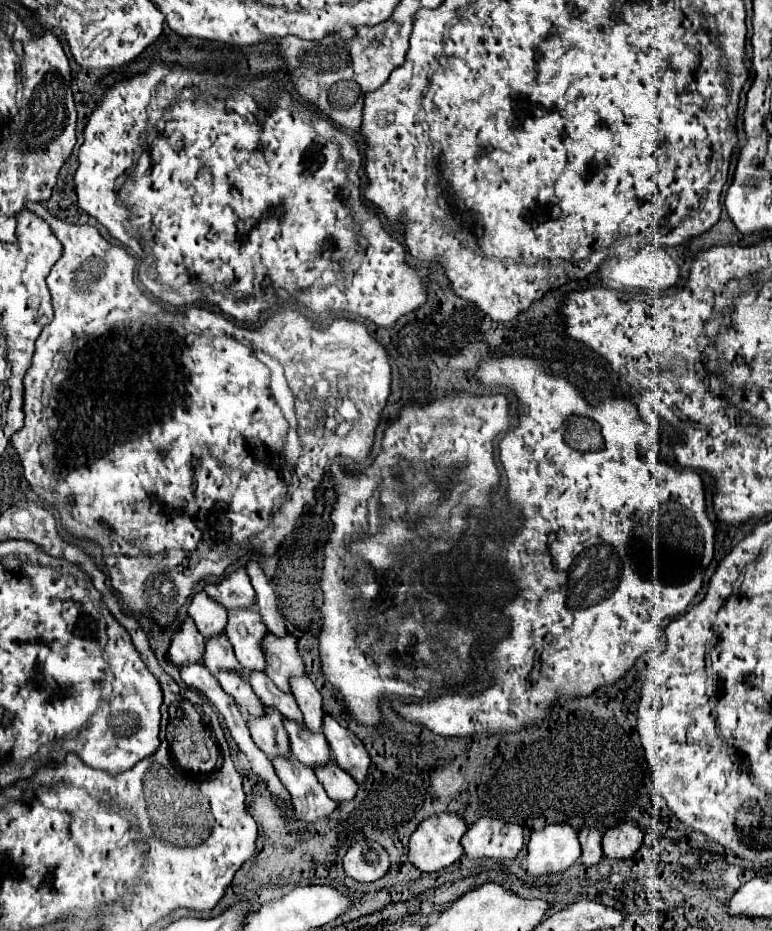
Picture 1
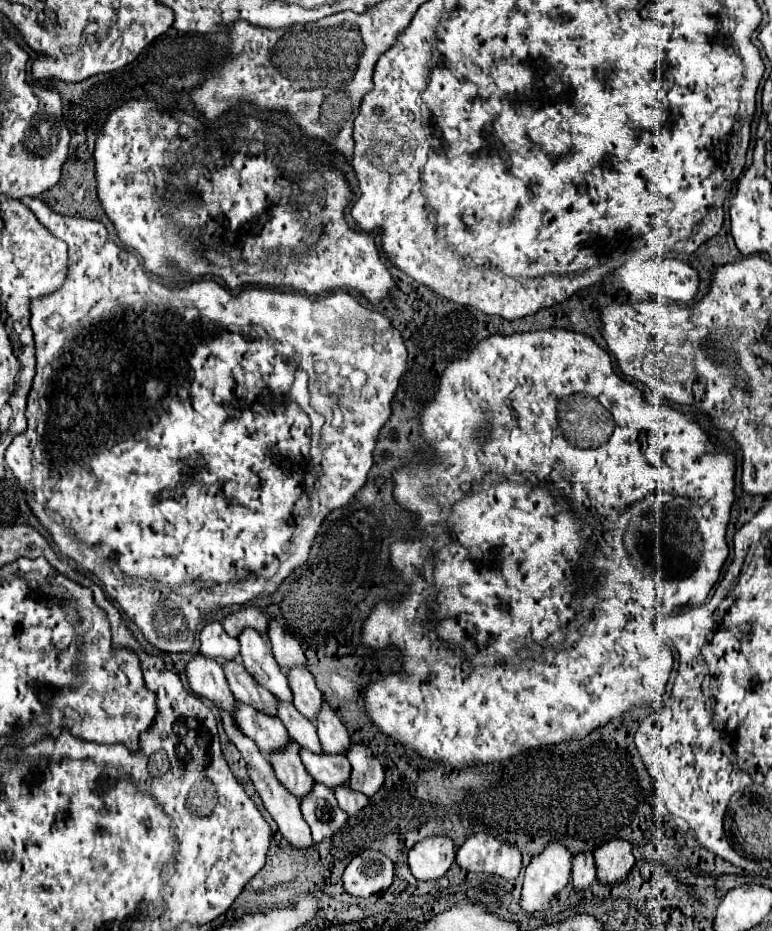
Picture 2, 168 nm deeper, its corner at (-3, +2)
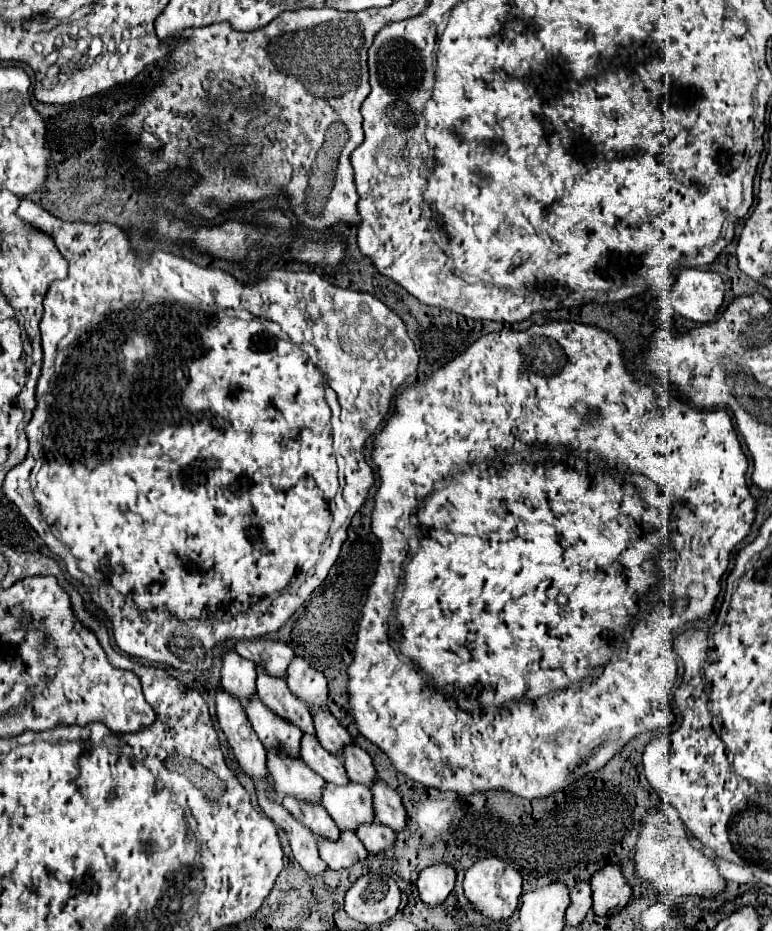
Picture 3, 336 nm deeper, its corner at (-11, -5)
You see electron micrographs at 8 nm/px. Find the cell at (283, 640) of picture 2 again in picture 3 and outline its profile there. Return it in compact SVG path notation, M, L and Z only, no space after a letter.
M294 656L294 660L288 666L286 682L288 682L288 688L296 696L300 696L308 706L326 704L326 696L328 696L326 678L322 672L312 668L308 660Z

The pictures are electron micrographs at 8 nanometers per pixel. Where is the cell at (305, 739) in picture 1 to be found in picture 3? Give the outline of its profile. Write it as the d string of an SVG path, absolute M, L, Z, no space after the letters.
M348 782L344 786L324 784L322 806L330 812L340 830L356 830L358 824L372 822L372 792L368 786Z

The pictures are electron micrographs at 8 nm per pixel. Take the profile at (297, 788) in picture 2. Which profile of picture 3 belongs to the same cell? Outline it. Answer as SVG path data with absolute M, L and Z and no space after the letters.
M282 798L282 804L290 810L290 814L300 820L306 828L310 828L316 836L324 836L330 840L338 838L338 826L332 822L332 816L318 802L296 802L296 798Z

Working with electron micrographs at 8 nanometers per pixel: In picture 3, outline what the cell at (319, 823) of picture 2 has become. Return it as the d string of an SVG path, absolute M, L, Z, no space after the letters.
M350 830L340 832L340 842L328 842L326 838L318 838L318 850L320 850L320 858L332 870L348 868L354 862L368 856L368 852L362 846L362 842L358 840L358 836L352 834Z

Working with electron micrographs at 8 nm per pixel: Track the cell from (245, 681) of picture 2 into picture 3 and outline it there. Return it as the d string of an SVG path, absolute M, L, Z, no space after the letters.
M256 694L254 698L248 698L246 714L266 748L280 748L292 756L298 756L302 738L302 730L298 726L292 726L292 722L284 722L284 718L272 714L272 710L268 710L268 706L264 706Z

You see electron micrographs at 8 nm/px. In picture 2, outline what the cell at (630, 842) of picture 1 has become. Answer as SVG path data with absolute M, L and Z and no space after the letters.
M612 839L594 851L594 861L596 861L596 879L602 885L618 885L628 877L634 865L632 843Z

